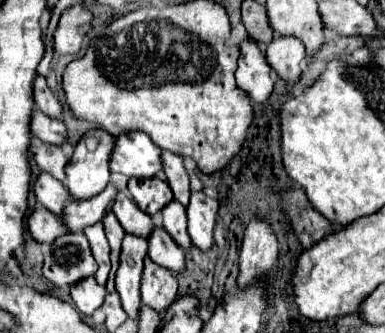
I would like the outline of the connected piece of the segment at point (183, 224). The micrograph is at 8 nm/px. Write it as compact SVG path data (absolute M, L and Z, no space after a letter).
M171 201L163 211L163 227L183 249L191 247L191 239L187 233L187 215L185 207L179 201Z

